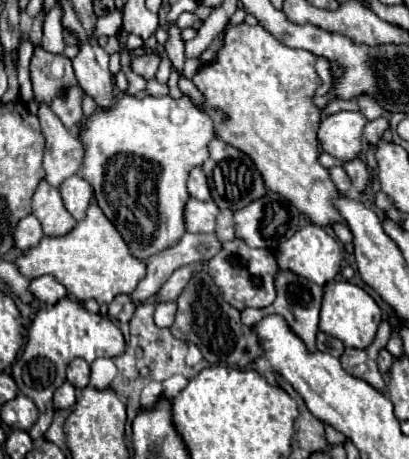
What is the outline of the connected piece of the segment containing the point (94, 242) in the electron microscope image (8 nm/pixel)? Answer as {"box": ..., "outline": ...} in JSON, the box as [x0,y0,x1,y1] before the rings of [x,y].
{"box":[18,203,146,305],"outline":[[[92,203],[86,219],[78,221],[68,235],[44,237],[34,249],[26,251],[18,259],[18,271],[28,279],[52,275],[68,289],[70,297],[80,301],[96,299],[100,305],[108,305],[120,293],[134,293],[138,281],[146,275],[146,263],[126,249],[126,241],[122,241],[114,223],[98,209],[98,203]]]}

